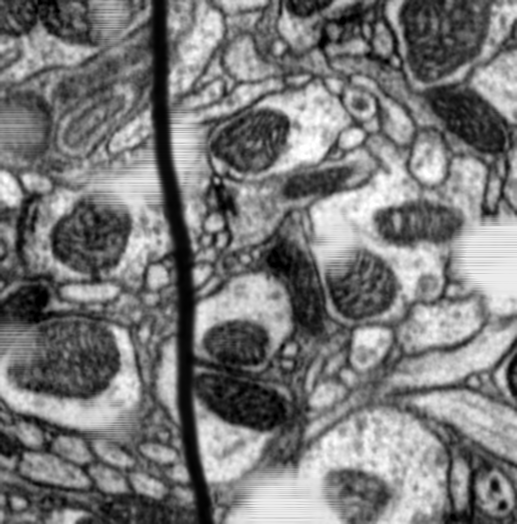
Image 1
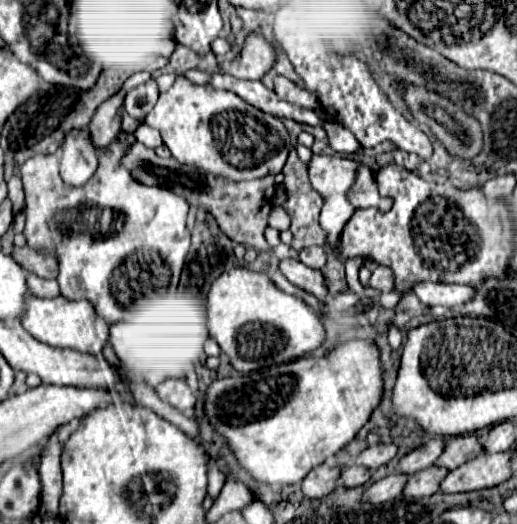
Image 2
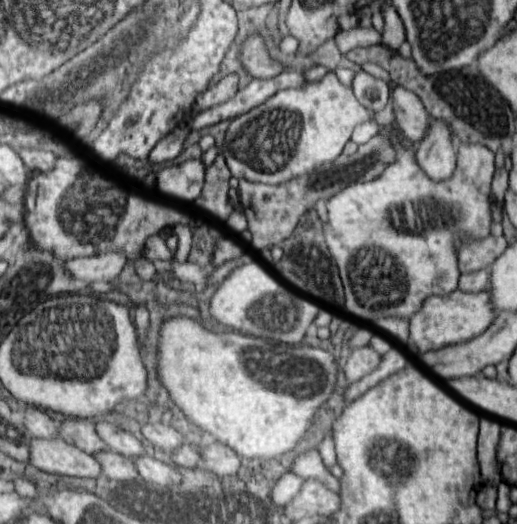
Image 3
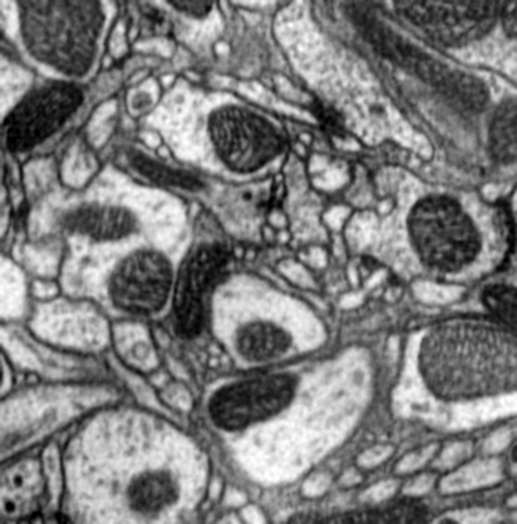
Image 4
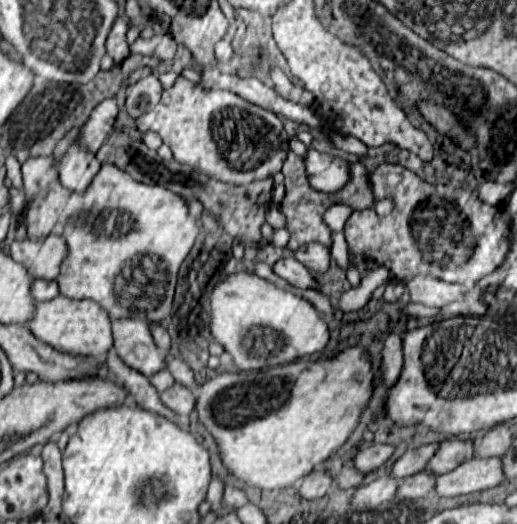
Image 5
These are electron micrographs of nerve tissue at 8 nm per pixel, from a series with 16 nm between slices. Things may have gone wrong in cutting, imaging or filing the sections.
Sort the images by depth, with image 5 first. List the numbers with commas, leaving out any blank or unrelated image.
5, 4, 3, 2, 1

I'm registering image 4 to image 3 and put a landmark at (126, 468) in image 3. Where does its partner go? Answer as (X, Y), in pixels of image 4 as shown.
(412, 486)

